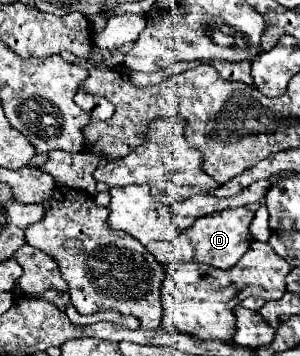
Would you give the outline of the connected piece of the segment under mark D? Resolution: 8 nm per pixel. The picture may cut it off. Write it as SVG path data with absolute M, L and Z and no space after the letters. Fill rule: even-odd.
M246 206L228 208L222 212L214 212L214 214L198 218L188 230L180 232L170 242L150 242L146 248L164 266L174 262L202 262L202 264L210 264L210 266L226 270L226 268L232 268L248 250L252 242L252 234L250 234L252 218L254 218L254 212Z

